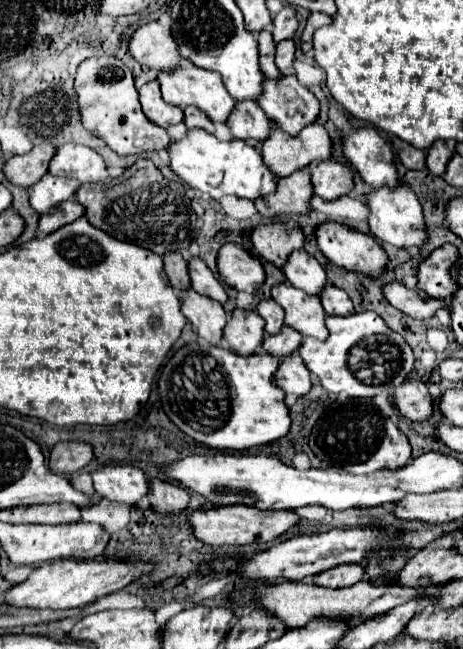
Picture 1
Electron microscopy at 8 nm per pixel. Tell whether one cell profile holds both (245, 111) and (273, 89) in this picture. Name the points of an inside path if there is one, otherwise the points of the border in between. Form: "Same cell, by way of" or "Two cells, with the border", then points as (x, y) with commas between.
Two cells, with the border (257, 103), (271, 121)

